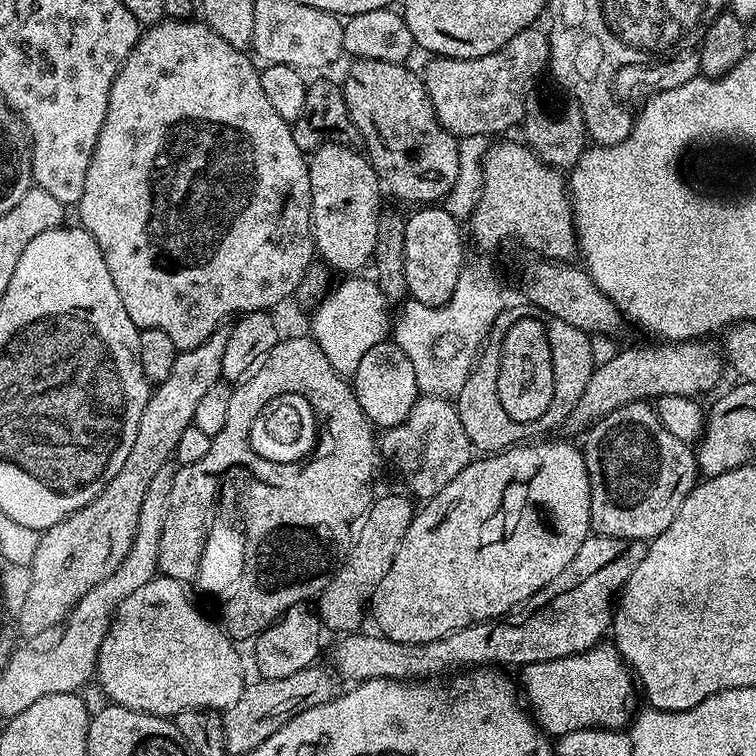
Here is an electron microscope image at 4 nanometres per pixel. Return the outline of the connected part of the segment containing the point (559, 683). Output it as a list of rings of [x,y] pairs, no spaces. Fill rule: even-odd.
[[[601,642],[590,650],[570,654],[566,658],[525,664],[522,672],[523,699],[535,723],[539,724],[549,737],[559,738],[583,728],[624,730],[631,725],[638,711],[637,685],[615,643]]]

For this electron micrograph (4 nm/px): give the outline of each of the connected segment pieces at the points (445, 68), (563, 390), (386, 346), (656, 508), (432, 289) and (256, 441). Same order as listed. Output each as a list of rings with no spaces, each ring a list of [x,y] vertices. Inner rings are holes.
[[[533,26],[514,34],[514,38],[494,50],[494,54],[465,60],[442,56],[429,61],[422,71],[422,79],[440,125],[457,138],[492,138],[495,132],[515,129],[521,123],[530,97],[528,88],[534,87],[536,79],[549,67],[548,33],[543,27]]]
[[[519,302],[513,306],[505,307],[498,314],[494,326],[488,331],[488,339],[484,341],[484,347],[476,364],[472,367],[470,378],[466,378],[466,386],[462,386],[460,393],[454,397],[454,403],[458,410],[458,418],[462,418],[462,427],[466,430],[466,438],[470,438],[473,449],[480,454],[503,452],[504,449],[513,447],[529,438],[548,434],[551,428],[559,426],[563,420],[571,417],[576,404],[582,398],[582,390],[586,390],[586,382],[590,382],[590,374],[594,367],[592,358],[592,336],[583,332],[581,328],[570,326],[570,322],[562,322],[558,318],[548,316],[543,321],[550,344],[550,354],[553,355],[554,370],[554,394],[549,409],[532,424],[516,422],[506,414],[502,403],[498,398],[498,374],[500,364],[500,346],[506,338],[506,332],[523,316],[533,315],[534,309],[527,302]],[[539,432],[544,432],[540,433]]]
[[[388,338],[371,347],[363,355],[356,372],[350,376],[350,383],[352,391],[358,398],[358,406],[362,406],[362,414],[366,414],[368,421],[380,430],[393,428],[402,422],[406,422],[410,410],[414,410],[414,402],[420,399],[422,395],[418,386],[418,378],[414,378],[414,365],[410,363],[410,358],[406,358],[406,354],[402,354],[400,347]]]
[[[643,400],[601,416],[587,432],[588,441],[582,444],[582,451],[590,478],[595,535],[651,542],[674,522],[678,506],[698,483],[695,451],[689,441],[674,438],[662,426],[655,407]]]
[[[420,206],[405,222],[405,276],[407,295],[426,306],[442,306],[450,302],[460,272],[466,267],[461,225],[442,206]]]
[[[278,394],[258,409],[248,430],[245,443],[250,444],[250,453],[256,454],[264,462],[272,462],[274,466],[276,460],[280,460],[280,466],[292,466],[292,464],[302,464],[302,462],[298,462],[298,460],[302,460],[302,454],[310,452],[310,448],[320,444],[320,436],[324,434],[324,425],[318,419],[315,407],[302,394]]]

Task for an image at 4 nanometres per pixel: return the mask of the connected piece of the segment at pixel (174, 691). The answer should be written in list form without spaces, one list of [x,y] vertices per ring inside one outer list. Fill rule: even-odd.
[[[160,574],[146,582],[146,586],[138,586],[134,594],[120,603],[96,663],[99,687],[107,693],[109,701],[140,713],[169,718],[186,709],[211,708],[223,712],[238,702],[246,687],[239,647],[219,623],[214,624],[192,605],[188,592],[180,580]]]

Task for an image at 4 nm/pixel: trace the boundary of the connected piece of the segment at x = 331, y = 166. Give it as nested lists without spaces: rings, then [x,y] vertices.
[[[323,144],[311,153],[308,160],[310,194],[312,195],[312,243],[317,257],[333,273],[356,274],[369,267],[378,237],[379,214],[382,209],[380,192],[382,185],[367,155],[363,151],[348,148],[344,144]]]

